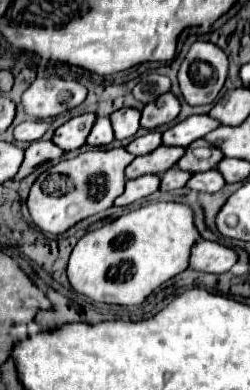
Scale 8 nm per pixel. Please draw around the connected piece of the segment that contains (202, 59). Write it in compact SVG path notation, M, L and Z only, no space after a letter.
M208 41L192 43L180 65L178 81L188 105L214 103L228 77L226 53Z

